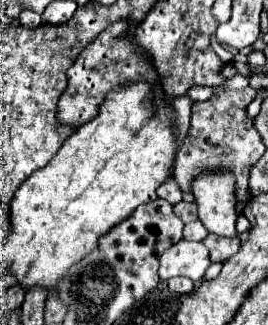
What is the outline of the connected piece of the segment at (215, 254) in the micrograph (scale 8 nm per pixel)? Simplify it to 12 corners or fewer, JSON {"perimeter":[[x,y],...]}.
{"perimeter":[[209,233],[203,245],[211,261],[227,261],[239,251],[239,237]]}

